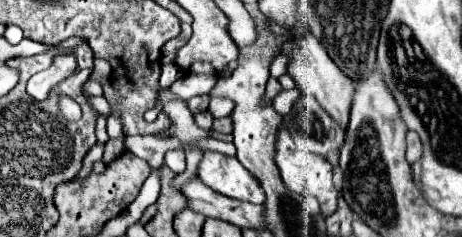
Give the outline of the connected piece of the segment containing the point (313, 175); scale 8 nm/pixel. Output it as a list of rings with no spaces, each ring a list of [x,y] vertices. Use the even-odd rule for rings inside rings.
[[[280,128],[278,134],[276,134],[276,156],[274,156],[274,162],[280,170],[280,176],[286,184],[288,190],[292,192],[298,192],[298,194],[312,194],[318,198],[320,202],[320,210],[324,216],[330,216],[334,214],[334,208],[336,208],[336,196],[338,196],[338,190],[332,182],[332,174],[334,174],[334,168],[332,164],[318,156],[318,154],[298,154],[296,150],[296,144],[290,136],[290,132],[286,128]]]

